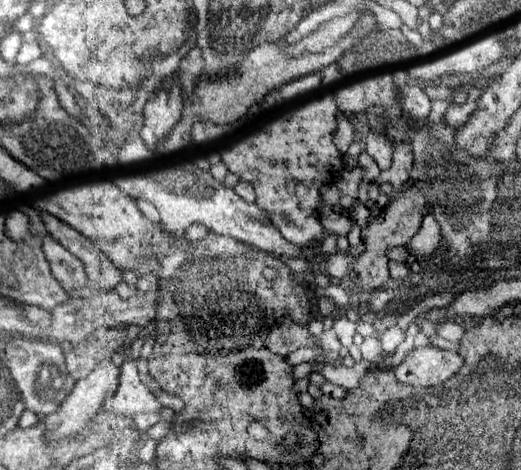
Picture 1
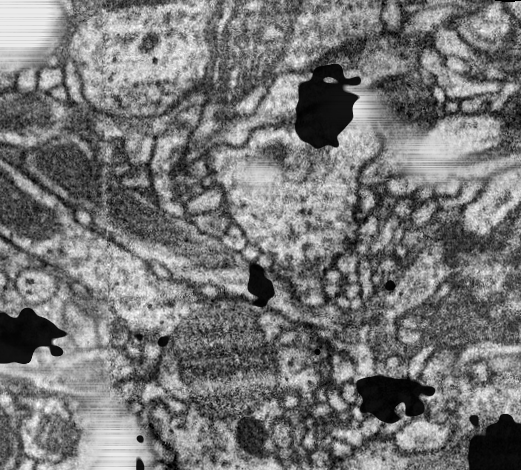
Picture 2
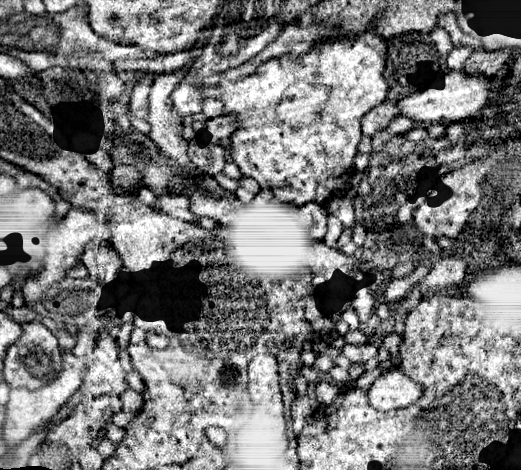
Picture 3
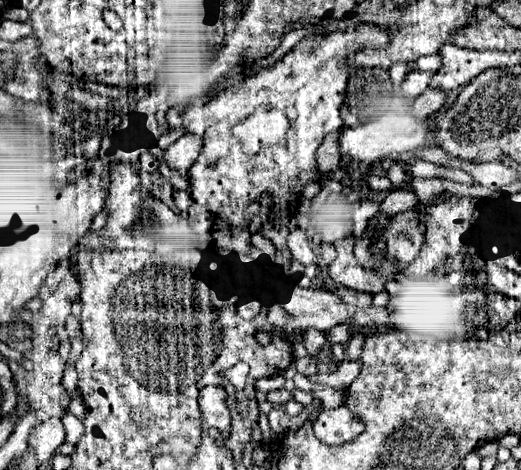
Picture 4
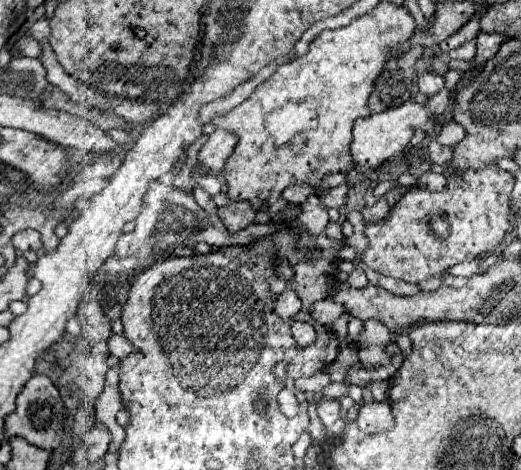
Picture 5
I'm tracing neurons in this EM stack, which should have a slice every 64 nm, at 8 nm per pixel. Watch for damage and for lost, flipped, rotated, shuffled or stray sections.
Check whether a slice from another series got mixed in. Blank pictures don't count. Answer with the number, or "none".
none

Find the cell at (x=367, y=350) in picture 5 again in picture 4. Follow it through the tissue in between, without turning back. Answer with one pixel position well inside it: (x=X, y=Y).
(x=340, y=334)

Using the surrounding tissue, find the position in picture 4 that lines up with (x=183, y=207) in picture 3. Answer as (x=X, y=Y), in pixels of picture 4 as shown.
(x=134, y=237)

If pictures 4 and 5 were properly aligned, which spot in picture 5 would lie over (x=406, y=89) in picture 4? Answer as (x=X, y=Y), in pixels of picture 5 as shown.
(x=429, y=75)

